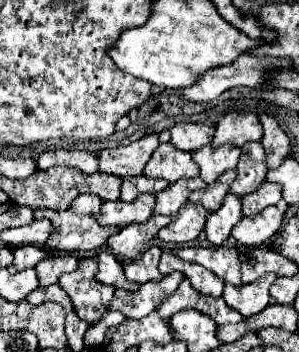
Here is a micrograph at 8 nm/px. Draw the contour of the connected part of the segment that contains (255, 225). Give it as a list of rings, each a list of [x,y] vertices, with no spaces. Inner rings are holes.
[[[269,206],[263,212],[259,212],[259,216],[243,216],[241,222],[233,228],[231,236],[243,246],[261,246],[281,228],[281,222],[283,214],[279,212],[279,208]]]

